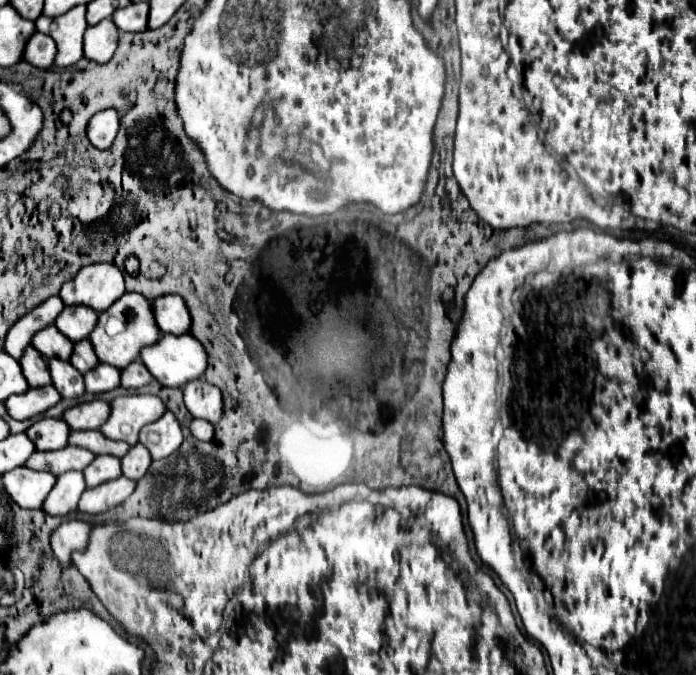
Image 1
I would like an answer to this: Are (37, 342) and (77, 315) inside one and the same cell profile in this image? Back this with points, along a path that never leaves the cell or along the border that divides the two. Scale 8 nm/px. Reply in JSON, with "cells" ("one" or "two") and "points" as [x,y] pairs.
{"cells":"two","points":[[53,325],[56,325],[56,328],[58,328],[58,330],[64,336],[66,336],[66,338],[68,338],[69,341],[72,341],[74,344]]}

